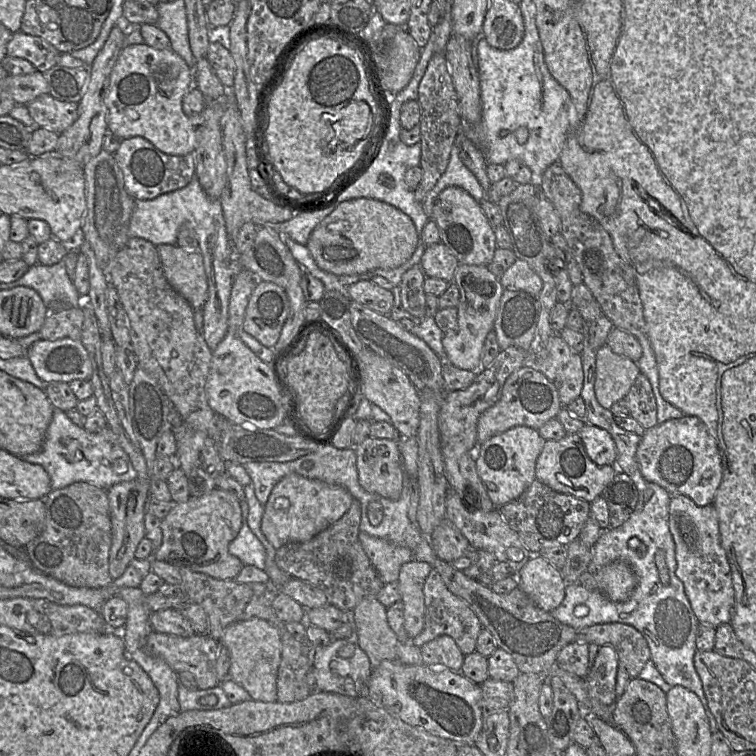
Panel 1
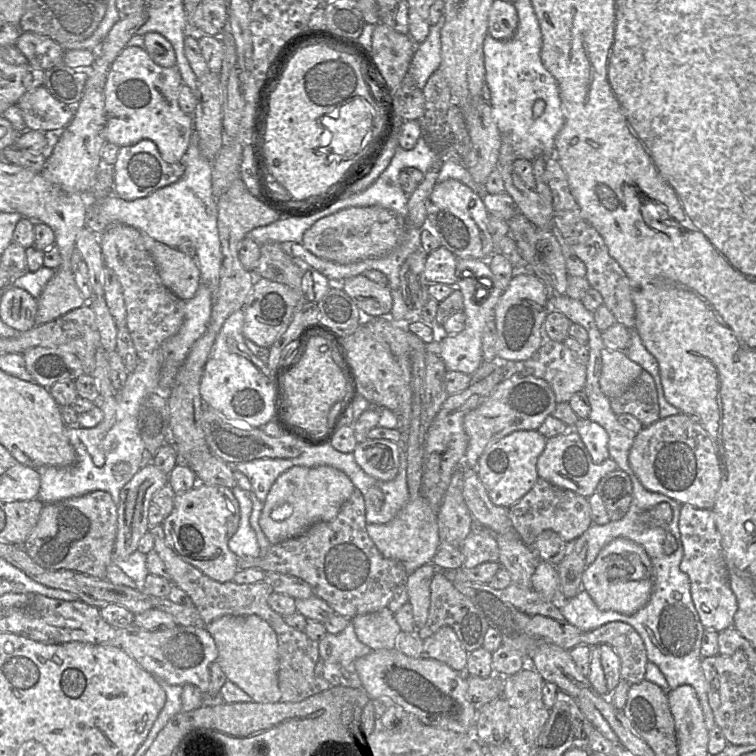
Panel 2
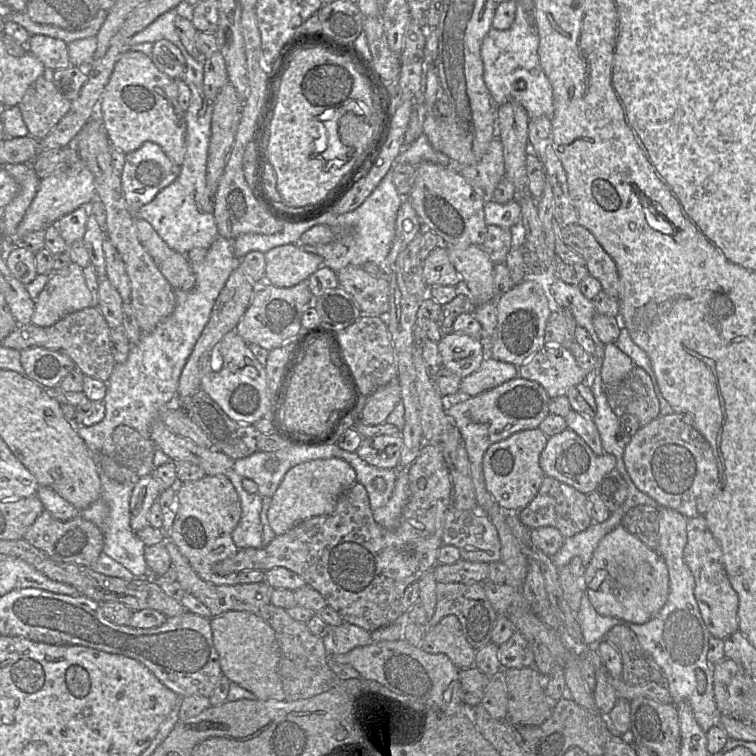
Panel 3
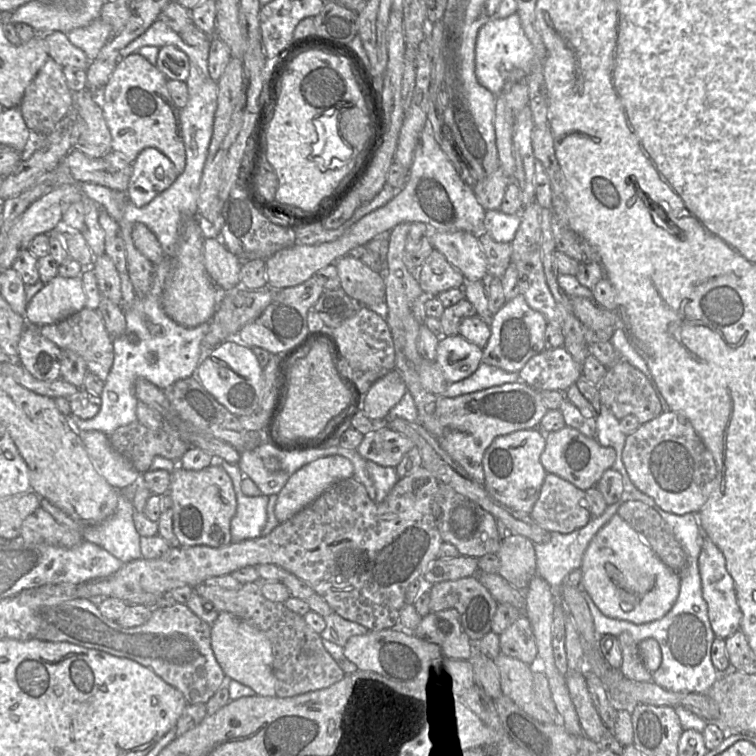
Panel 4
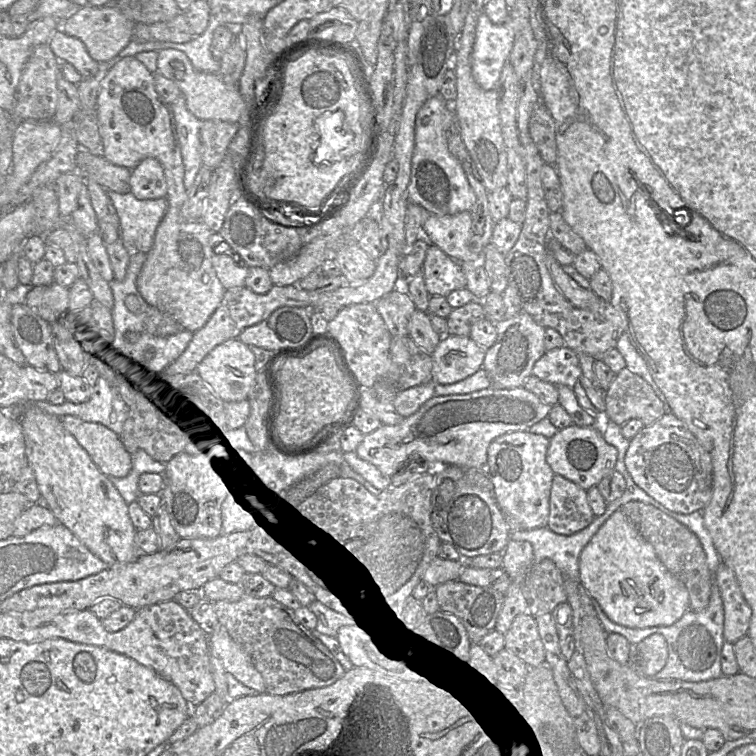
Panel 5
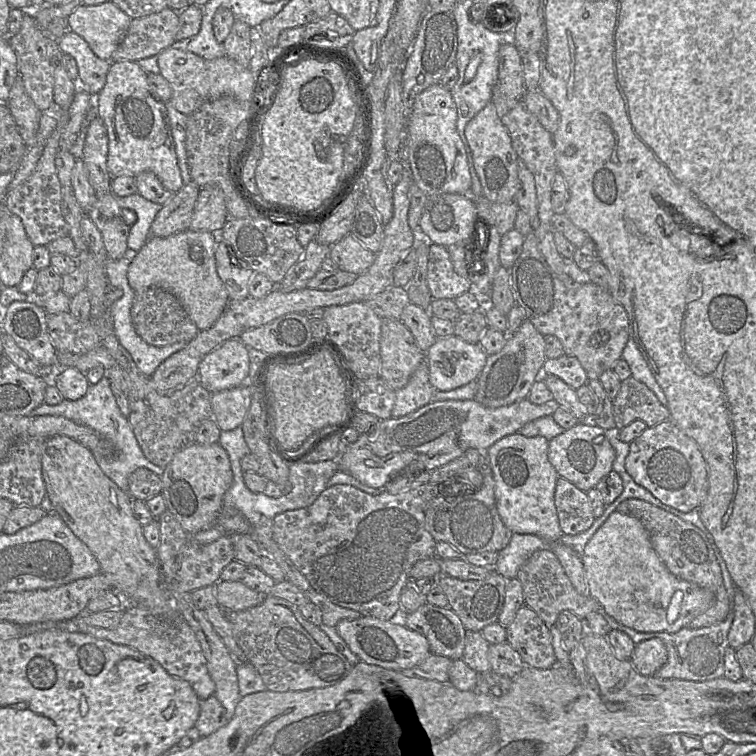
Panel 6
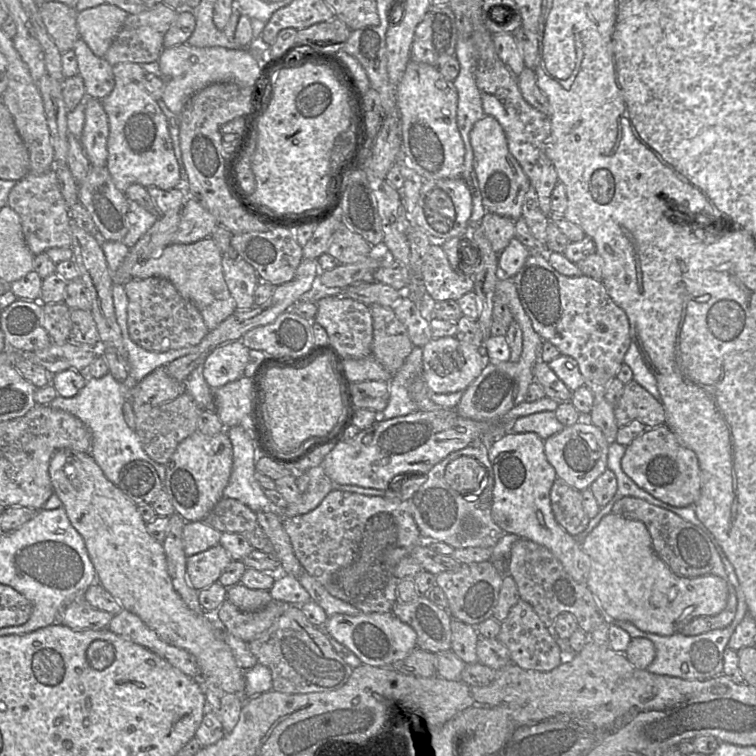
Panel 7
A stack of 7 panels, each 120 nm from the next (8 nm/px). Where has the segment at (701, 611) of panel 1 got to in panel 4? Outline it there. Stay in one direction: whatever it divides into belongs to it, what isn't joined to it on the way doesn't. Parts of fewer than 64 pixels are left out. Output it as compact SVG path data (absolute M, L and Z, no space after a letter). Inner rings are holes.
M708 537L703 538L698 558L698 569L701 577L702 596L707 603L708 617L715 637L726 639L740 630L742 611L737 601L734 581L726 569L723 553Z

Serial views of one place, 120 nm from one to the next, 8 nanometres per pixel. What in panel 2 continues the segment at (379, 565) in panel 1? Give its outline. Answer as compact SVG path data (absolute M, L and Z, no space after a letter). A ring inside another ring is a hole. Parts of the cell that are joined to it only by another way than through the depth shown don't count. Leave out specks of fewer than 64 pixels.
M420 495L415 499L409 499L390 522L367 523L366 530L379 552L386 558L400 561L408 574L425 564L432 563L436 552L442 547L438 533L437 510Z

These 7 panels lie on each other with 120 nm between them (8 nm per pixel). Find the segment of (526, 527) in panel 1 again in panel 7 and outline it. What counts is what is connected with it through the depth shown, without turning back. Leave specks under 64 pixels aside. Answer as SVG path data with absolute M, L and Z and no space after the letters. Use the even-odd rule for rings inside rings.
M556 478L550 500L556 521L568 534L575 537L586 529L590 518L583 507L580 491Z

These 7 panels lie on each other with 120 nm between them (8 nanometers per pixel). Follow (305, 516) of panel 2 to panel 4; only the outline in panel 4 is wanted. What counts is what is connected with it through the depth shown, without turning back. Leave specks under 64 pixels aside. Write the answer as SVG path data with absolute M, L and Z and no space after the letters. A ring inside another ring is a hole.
M341 455L314 460L295 471L278 493L275 516L284 522L311 504L338 481L354 475L352 463Z

